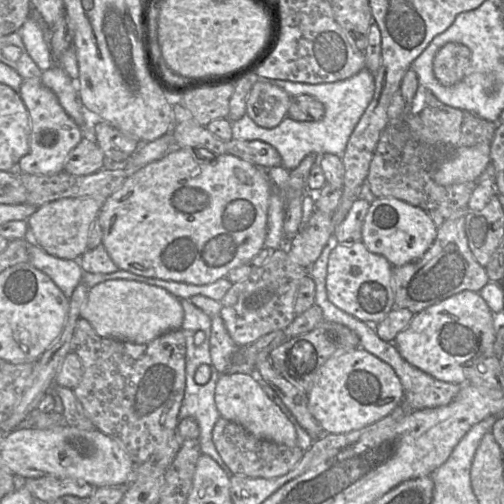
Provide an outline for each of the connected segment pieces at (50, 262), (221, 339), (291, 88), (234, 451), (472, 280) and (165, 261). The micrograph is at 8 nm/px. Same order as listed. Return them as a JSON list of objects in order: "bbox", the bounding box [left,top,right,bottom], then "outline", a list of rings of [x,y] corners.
[{"bbox":[24,229,84,298],"outline":[[[29,229],[24,240],[28,243],[29,263],[48,275],[65,296],[70,298],[84,275],[78,260],[61,259],[48,254],[35,244],[35,238]]]},{"bbox":[210,315,264,384],"outline":[[[221,315],[213,317],[210,335],[210,357],[213,367],[219,374],[246,374],[258,384],[264,381],[252,365],[233,362],[232,357],[239,348],[231,339]]]},{"bbox":[232,69,374,169],"outline":[[[366,69],[345,80],[318,84],[298,83],[287,80],[254,77],[254,80],[276,85],[291,97],[311,95],[319,100],[325,108],[323,117],[318,121],[296,121],[286,116],[279,125],[272,129],[258,126],[248,115],[232,122],[232,139],[260,140],[273,146],[280,154],[284,168],[295,169],[309,154],[334,154],[342,158],[347,142],[365,109],[371,102],[374,90],[374,75]]]},{"bbox":[212,418,304,478],"outline":[[[220,418],[213,427],[212,441],[222,461],[234,475],[249,478],[276,478],[292,470],[302,459],[304,451],[298,446],[290,448],[249,433],[235,422]]]},{"bbox":[393,214,489,314],"outline":[[[463,214],[457,218],[445,220],[437,228],[437,235],[433,244],[419,260],[401,267],[393,267],[395,307],[408,309],[417,314],[462,291],[468,290],[478,293],[489,281],[486,268],[476,261],[469,248],[465,233],[465,216]]]},{"bbox":[98,148,272,285],"outline":[[[180,148],[173,150],[163,158],[147,164],[130,175],[118,190],[106,198],[98,215],[102,228],[101,245],[105,247],[119,270],[128,271],[133,274],[194,285],[207,285],[221,278],[226,278],[231,270],[248,263],[265,247],[272,187],[268,169],[256,166],[227,153],[220,155],[212,161],[205,161],[197,157],[189,149]]]}]

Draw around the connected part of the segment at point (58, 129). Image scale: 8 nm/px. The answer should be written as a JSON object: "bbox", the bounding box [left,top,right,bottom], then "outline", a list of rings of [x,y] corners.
{"bbox":[15,78,82,175],"outline":[[[40,78],[22,81],[18,91],[30,119],[29,150],[19,160],[15,172],[34,175],[54,175],[64,170],[69,153],[82,140],[82,130],[67,115],[57,96],[45,87]]]}

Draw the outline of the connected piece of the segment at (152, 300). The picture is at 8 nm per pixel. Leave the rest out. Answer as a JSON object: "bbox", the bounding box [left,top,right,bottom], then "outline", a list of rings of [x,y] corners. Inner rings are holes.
{"bbox":[81,279,184,344],"outline":[[[113,279],[88,290],[81,317],[89,321],[101,337],[146,344],[169,331],[181,329],[184,310],[179,299],[164,288],[134,280]]]}

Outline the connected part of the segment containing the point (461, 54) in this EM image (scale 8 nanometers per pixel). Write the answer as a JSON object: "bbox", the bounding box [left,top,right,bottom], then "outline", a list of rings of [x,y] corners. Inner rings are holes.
{"bbox":[434,42,471,86],"outline":[[[449,42],[434,57],[434,75],[442,85],[452,86],[468,74],[470,59],[471,51],[467,46]]]}

